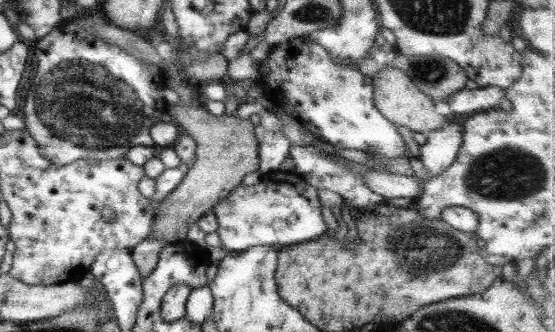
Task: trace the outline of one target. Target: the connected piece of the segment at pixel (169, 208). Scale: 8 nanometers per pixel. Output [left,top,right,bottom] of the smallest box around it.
[147,101,259,247]

